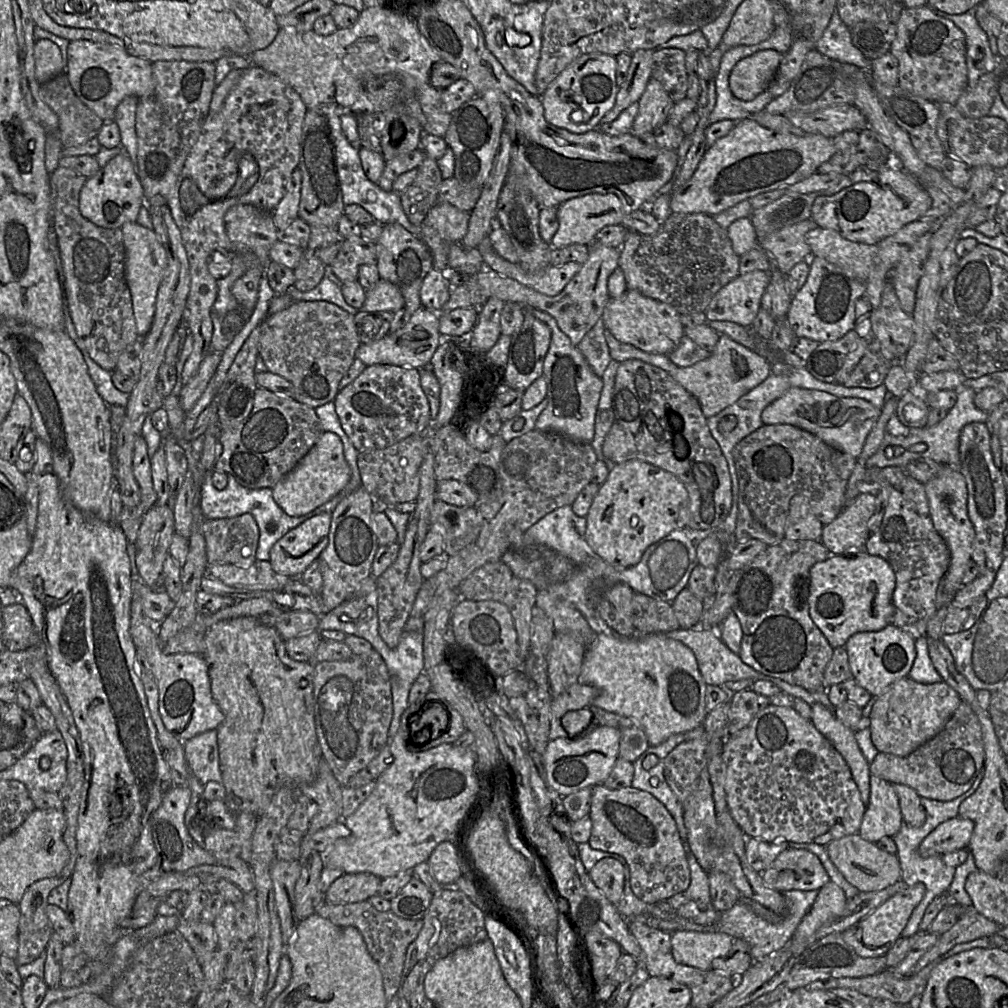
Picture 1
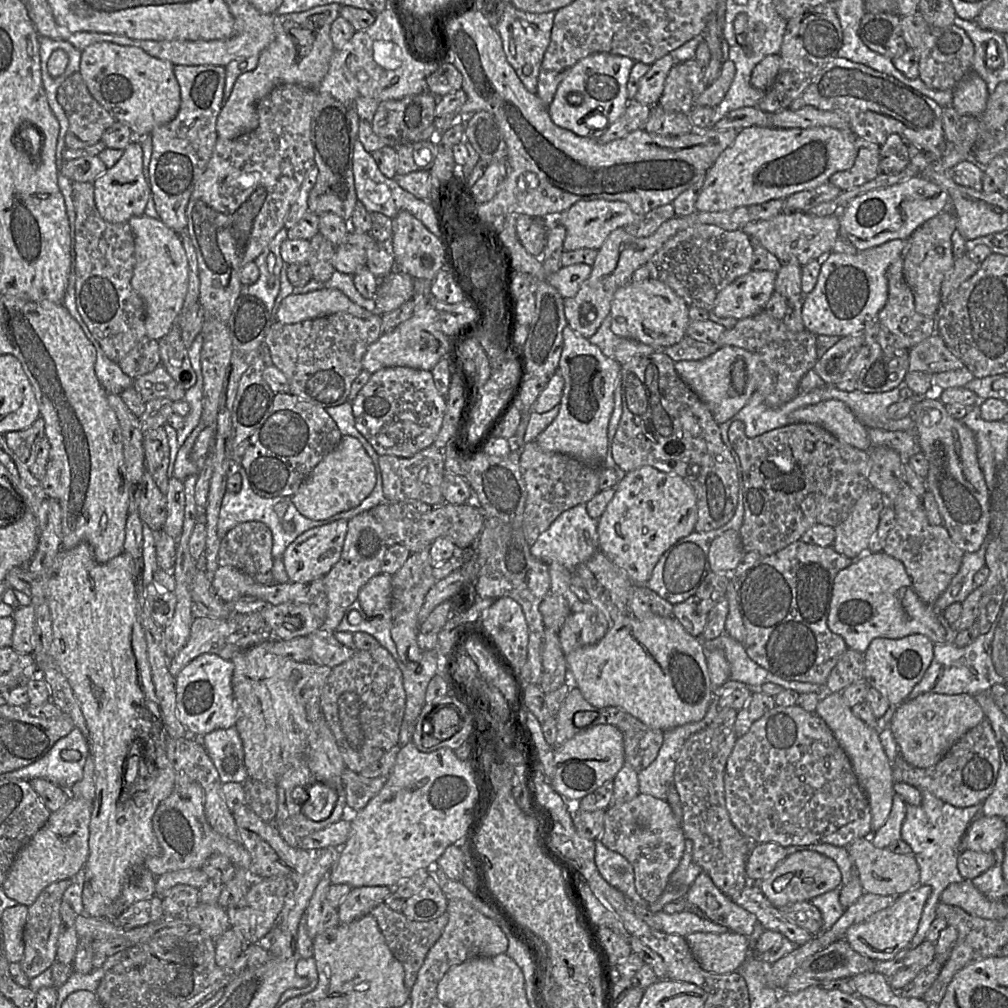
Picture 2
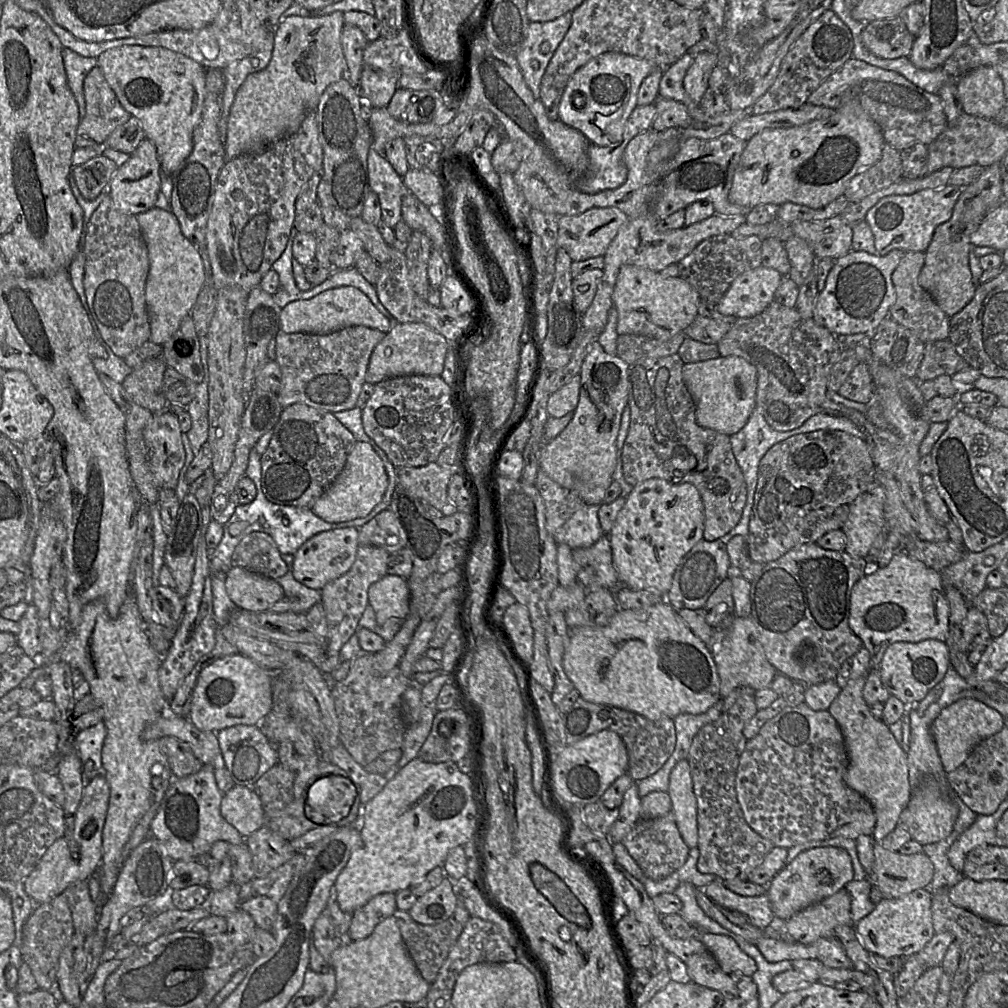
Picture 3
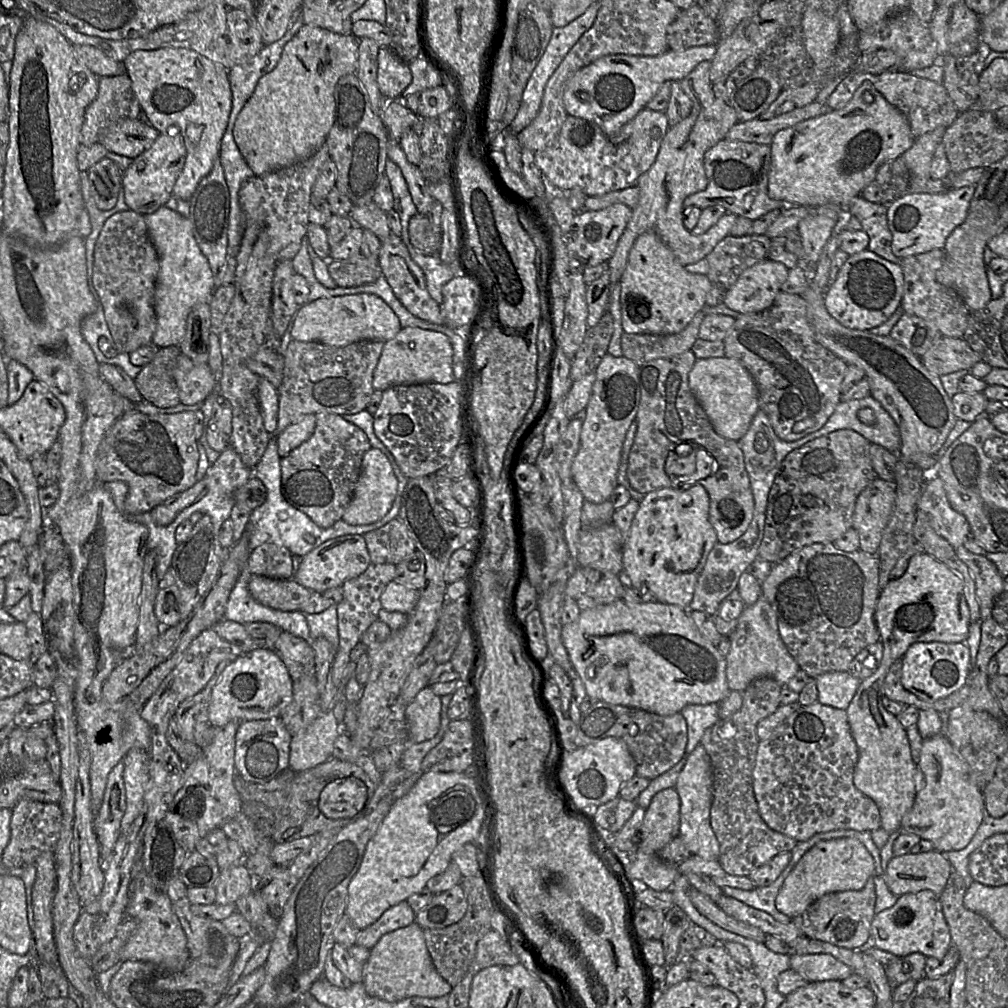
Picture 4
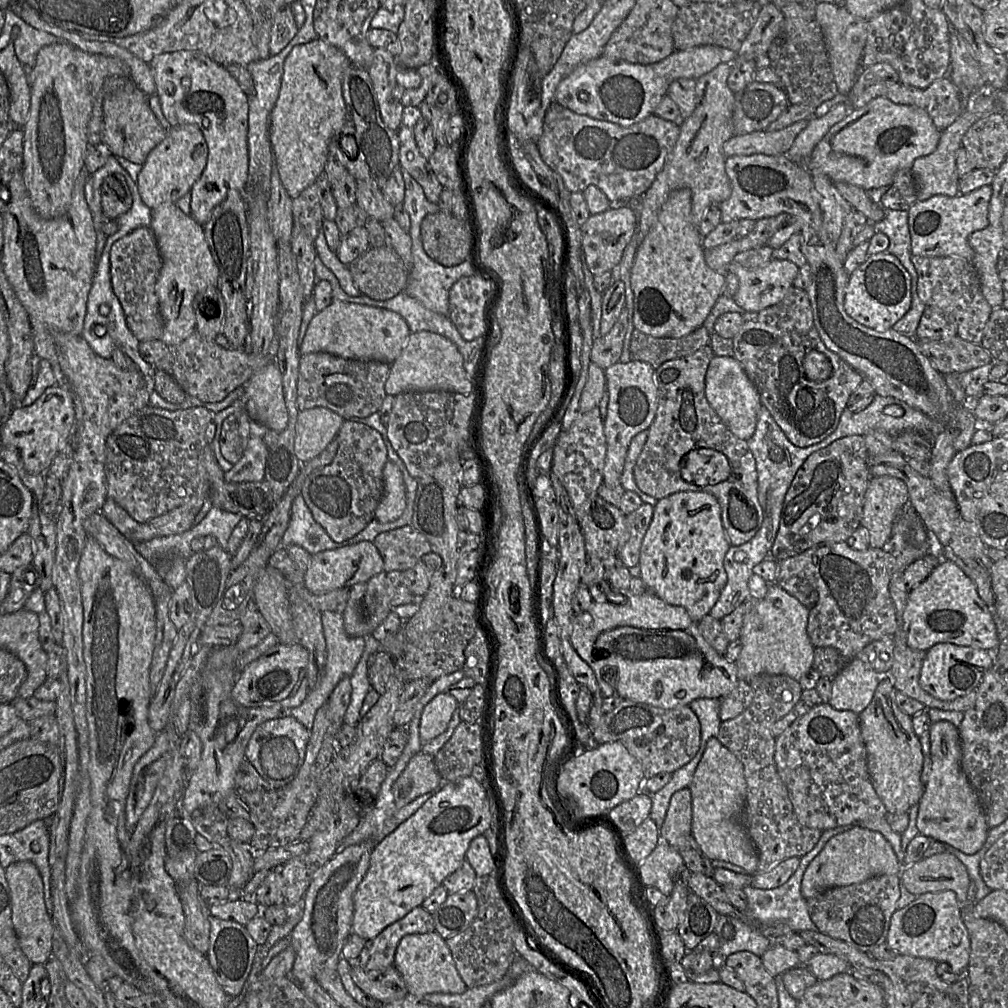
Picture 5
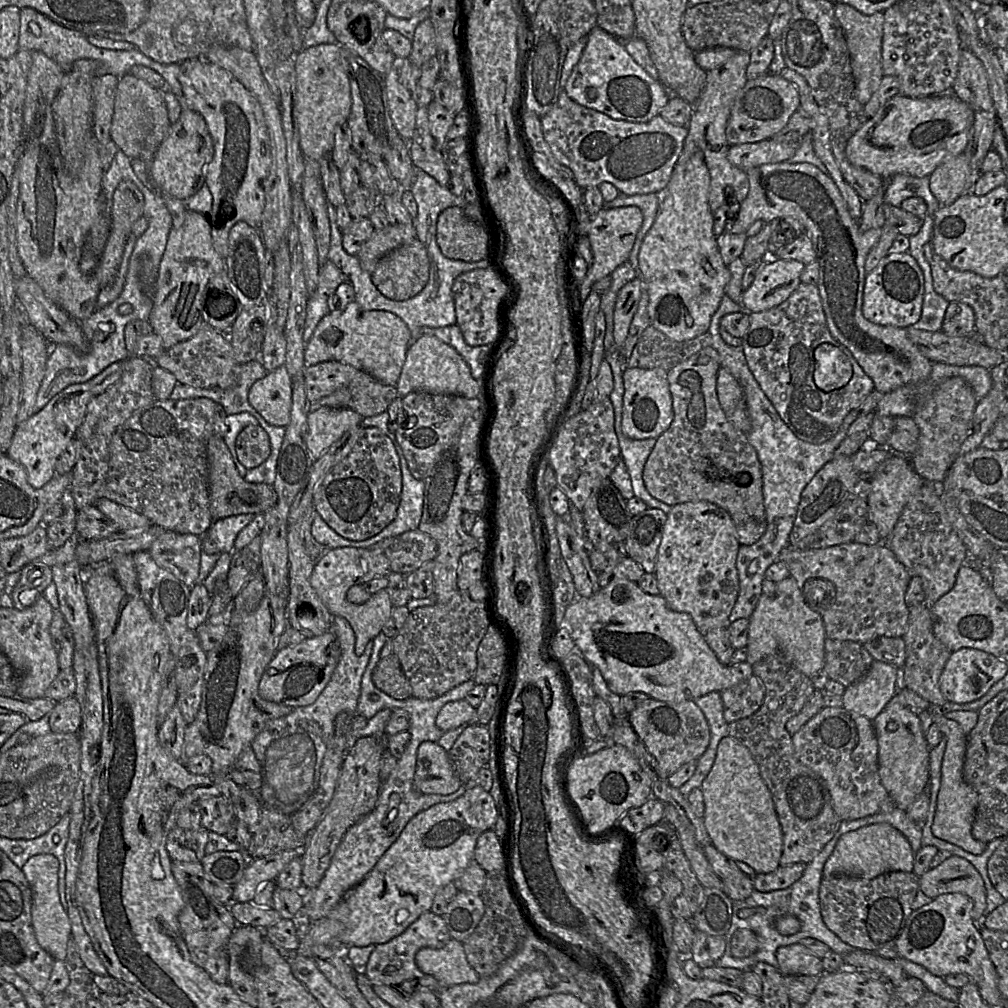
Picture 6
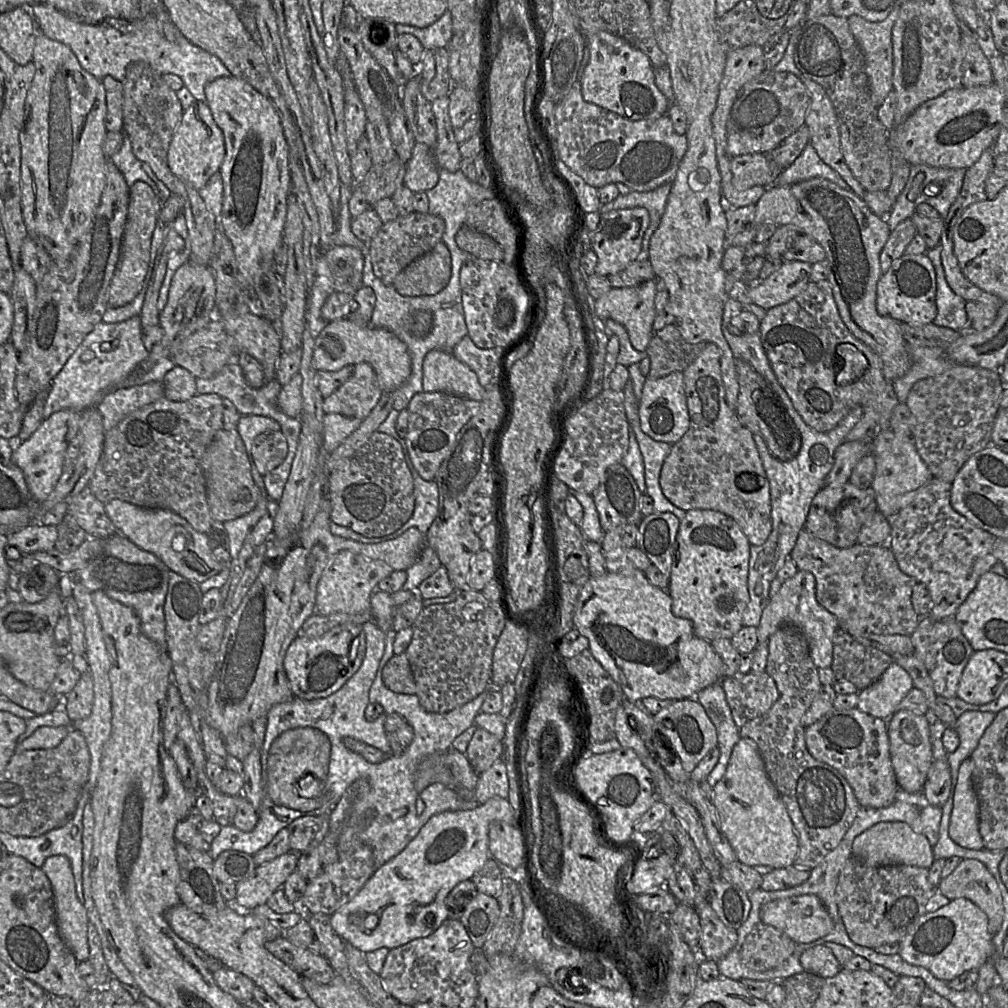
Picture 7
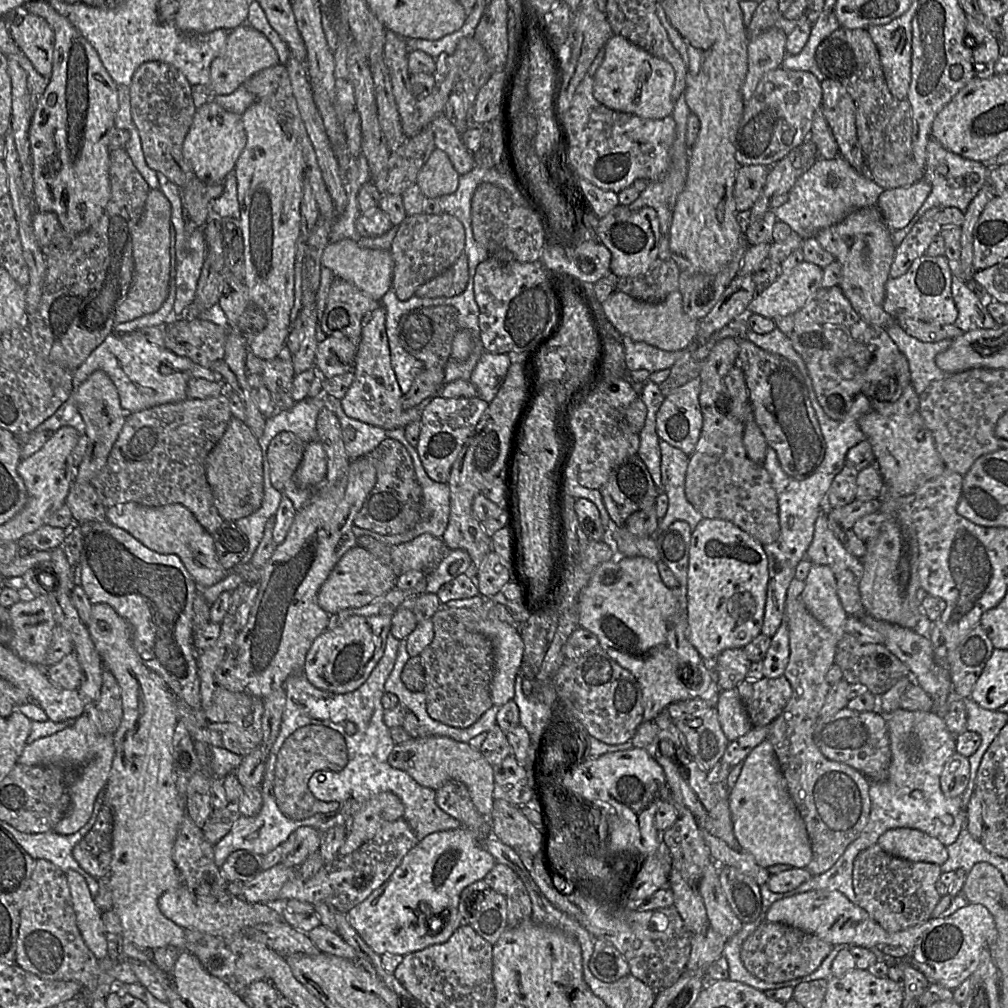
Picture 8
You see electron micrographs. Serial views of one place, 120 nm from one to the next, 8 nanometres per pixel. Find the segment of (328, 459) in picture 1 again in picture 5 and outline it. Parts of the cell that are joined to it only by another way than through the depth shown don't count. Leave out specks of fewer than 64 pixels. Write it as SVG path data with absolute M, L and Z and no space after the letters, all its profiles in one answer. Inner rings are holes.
M388 460L383 468L384 494L375 510L375 520L385 523L398 519L406 506L405 484L397 465Z

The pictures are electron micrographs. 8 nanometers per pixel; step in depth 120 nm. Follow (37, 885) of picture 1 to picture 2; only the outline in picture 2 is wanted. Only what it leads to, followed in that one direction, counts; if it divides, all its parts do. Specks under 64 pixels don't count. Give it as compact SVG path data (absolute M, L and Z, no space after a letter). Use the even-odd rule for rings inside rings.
M64 879L50 884L40 893L36 901L28 906L28 916L23 932L25 948L20 964L30 979L37 977L56 962L62 922L60 908L63 902L63 894L70 884L71 879Z

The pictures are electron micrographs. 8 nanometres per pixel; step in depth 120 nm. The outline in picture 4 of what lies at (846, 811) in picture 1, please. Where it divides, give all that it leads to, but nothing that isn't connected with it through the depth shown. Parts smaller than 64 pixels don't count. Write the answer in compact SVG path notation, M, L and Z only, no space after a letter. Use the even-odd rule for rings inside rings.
M814 702L802 706L783 720L764 740L760 740L753 769L753 790L759 813L773 830L804 842L813 835L839 829L873 831L881 826L877 804L853 783L858 761L857 744L851 734L847 713Z

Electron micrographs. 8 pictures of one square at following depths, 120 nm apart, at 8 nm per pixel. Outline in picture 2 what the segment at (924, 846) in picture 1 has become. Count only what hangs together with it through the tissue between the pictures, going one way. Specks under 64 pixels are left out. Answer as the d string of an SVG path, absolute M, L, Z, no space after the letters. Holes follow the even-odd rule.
M981 817L972 821L960 841L960 851L1001 851L1006 840L1007 826L998 817Z

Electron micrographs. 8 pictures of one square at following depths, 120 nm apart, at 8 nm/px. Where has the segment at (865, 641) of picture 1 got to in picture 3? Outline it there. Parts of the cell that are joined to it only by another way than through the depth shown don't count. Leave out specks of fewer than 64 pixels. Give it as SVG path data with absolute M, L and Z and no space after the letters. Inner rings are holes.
M927 639L920 642L890 644L883 654L878 671L881 682L890 695L907 706L924 699L928 692L944 678L949 667L949 649L946 643Z

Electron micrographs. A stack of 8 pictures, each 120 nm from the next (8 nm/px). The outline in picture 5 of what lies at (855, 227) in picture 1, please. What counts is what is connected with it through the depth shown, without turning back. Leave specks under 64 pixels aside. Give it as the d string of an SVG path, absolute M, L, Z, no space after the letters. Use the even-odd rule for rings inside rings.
M983 186L969 194L933 196L917 201L907 211L912 256L960 257L971 262L974 252L968 239L972 233L988 226L991 194L991 186Z

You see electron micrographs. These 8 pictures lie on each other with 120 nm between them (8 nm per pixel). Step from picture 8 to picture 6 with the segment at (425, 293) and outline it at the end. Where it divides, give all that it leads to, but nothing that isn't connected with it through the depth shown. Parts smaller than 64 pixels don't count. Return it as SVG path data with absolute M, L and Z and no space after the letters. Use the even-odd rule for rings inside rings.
M416 239L393 249L381 258L370 276L376 288L388 299L406 300L421 294L430 283L431 263L426 246Z

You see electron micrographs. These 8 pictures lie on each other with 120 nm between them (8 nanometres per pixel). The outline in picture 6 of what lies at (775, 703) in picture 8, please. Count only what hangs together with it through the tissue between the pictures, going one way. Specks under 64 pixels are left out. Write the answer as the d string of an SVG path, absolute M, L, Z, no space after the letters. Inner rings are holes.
M751 676L739 684L720 692L725 721L731 722L747 718L762 705L765 696L763 682Z

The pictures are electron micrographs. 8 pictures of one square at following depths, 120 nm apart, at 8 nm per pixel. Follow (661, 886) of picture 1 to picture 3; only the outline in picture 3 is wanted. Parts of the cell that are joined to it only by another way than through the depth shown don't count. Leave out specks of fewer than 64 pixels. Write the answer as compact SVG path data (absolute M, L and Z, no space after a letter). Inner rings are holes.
M672 811L653 819L639 819L621 842L646 878L660 881L679 869L687 860L690 847L683 840Z

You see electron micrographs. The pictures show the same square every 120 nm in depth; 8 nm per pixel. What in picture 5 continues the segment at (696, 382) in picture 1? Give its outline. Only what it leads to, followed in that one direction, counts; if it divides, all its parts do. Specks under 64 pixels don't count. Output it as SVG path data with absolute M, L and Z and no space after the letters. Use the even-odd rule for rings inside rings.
M713 356L705 376L705 395L711 407L736 437L747 441L753 435L761 406L759 394L732 356Z

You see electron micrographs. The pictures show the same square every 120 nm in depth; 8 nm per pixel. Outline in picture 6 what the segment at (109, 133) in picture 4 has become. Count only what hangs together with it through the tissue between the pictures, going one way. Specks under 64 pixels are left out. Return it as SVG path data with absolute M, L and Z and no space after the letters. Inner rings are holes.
M131 74L119 77L110 129L110 138L119 150L130 158L151 159L170 128L163 92Z

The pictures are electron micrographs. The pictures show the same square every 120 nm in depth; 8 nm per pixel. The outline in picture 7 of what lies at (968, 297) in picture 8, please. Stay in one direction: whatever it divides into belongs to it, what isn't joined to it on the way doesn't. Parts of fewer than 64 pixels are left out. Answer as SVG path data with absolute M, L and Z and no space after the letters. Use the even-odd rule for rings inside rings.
M941 246L928 249L926 255L934 266L937 283L937 315L932 324L959 332L969 331L969 322L965 310L967 301L955 294L946 281L941 262Z

